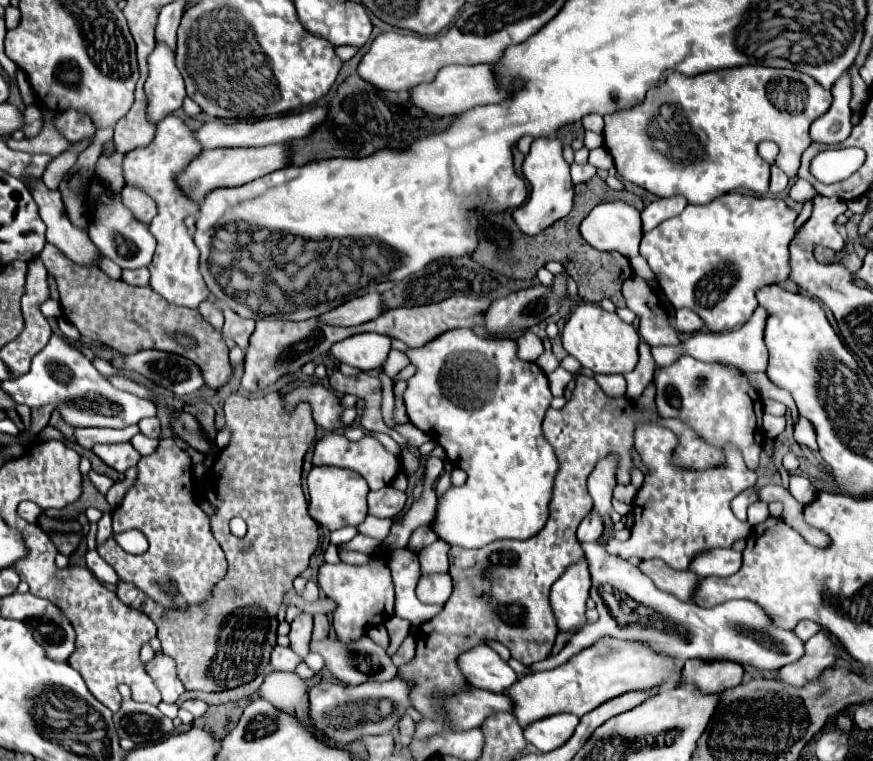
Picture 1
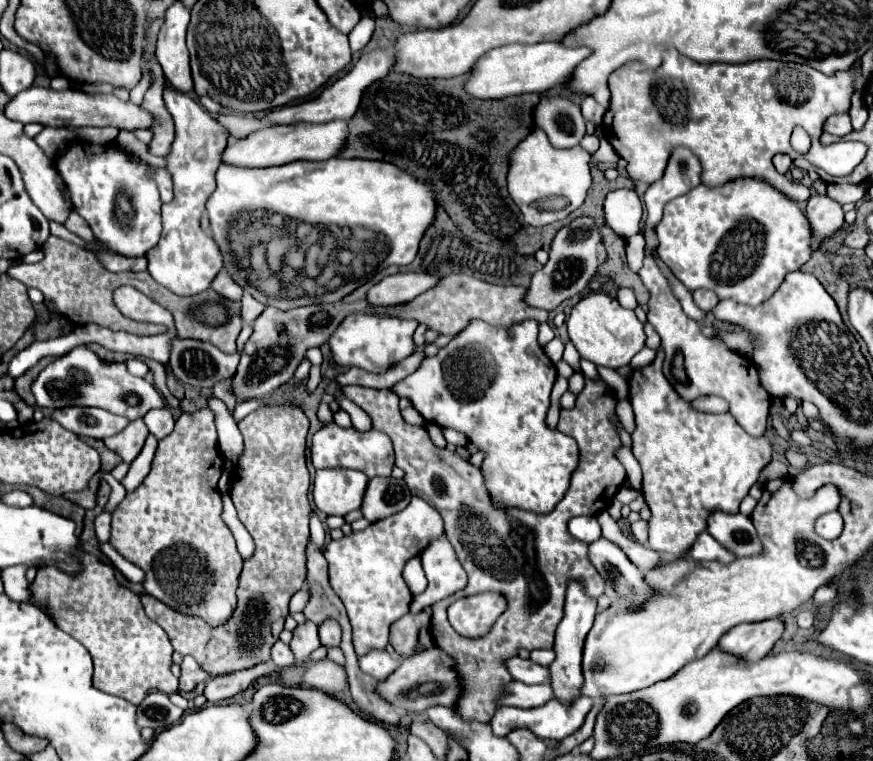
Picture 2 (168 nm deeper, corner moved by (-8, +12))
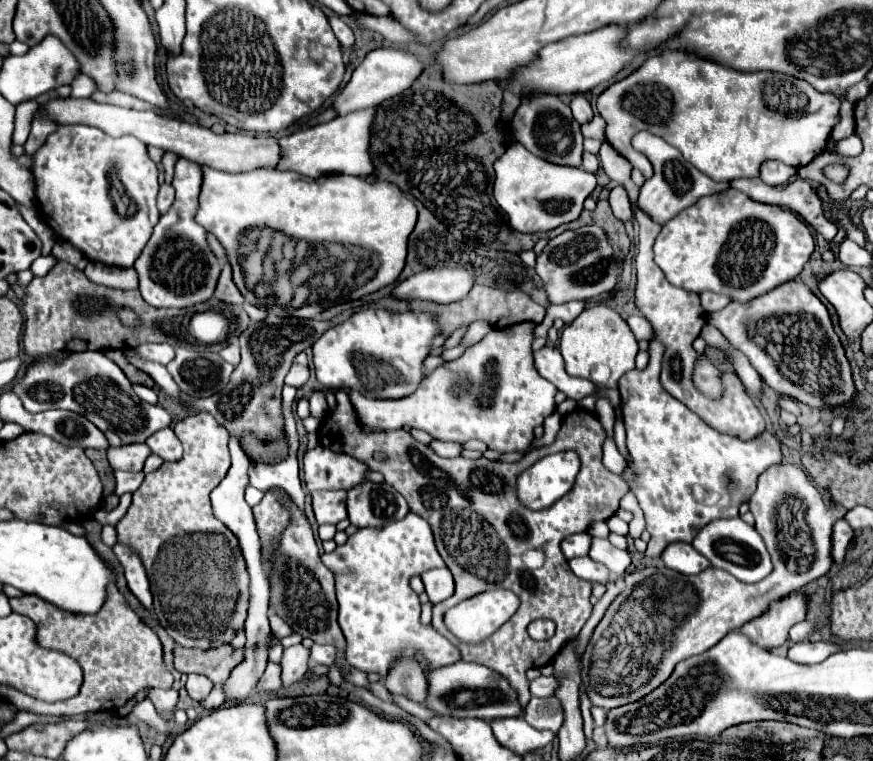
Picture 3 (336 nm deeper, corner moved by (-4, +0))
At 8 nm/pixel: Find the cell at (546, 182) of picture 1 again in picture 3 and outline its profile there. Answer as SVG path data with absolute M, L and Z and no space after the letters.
M520 143L508 145L506 153L496 161L494 199L506 213L508 223L520 233L538 233L570 223L580 217L582 203L596 187L596 177L578 167L560 167L532 155Z

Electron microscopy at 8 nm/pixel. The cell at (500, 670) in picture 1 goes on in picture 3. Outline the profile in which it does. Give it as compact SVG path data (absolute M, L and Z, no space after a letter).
M538 677L534 681L530 681L530 691L536 697L552 697L558 689L558 681L554 677Z

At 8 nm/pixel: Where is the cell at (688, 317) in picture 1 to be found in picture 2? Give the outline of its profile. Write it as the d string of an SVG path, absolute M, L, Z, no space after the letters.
M696 289L692 295L694 295L694 303L696 303L702 311L710 311L710 309L716 307L716 303L718 303L718 297L716 297L712 291L706 291L706 289Z

